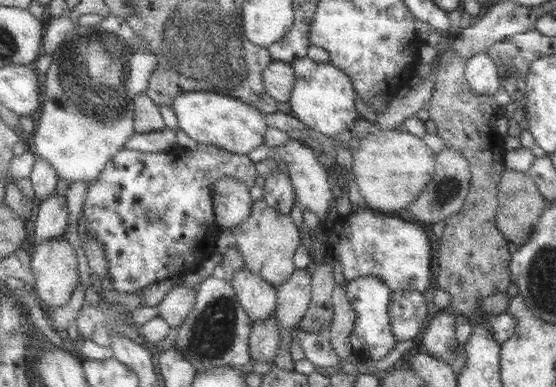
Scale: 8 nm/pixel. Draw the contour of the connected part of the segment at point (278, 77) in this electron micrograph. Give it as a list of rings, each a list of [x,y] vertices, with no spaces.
[[[274,59],[272,65],[264,70],[264,81],[267,92],[277,99],[283,108],[288,109],[297,82],[293,64]]]

